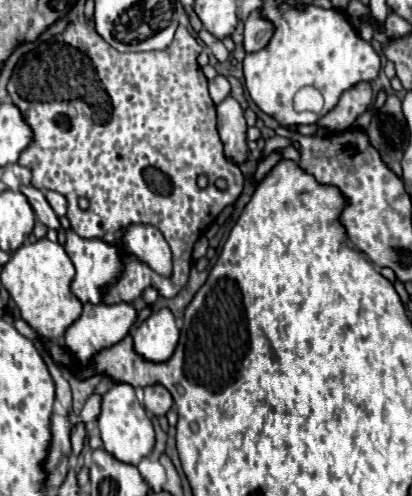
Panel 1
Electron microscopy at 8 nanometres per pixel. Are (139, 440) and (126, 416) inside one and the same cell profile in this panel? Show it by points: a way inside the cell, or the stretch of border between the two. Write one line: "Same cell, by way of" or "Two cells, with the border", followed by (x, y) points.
Same cell, by way of (142, 437)

